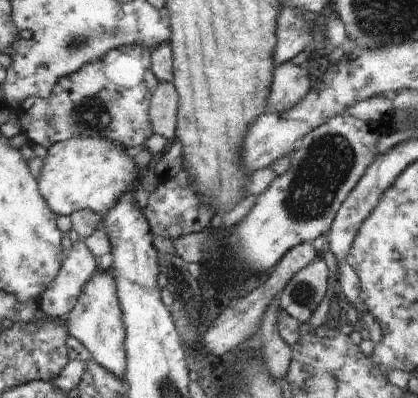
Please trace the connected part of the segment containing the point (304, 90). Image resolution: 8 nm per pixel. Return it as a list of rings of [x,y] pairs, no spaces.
[[[290,60],[276,66],[273,83],[269,86],[268,112],[279,113],[293,107],[308,94],[313,81],[306,65],[296,65]]]

